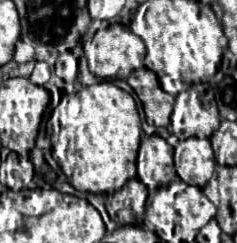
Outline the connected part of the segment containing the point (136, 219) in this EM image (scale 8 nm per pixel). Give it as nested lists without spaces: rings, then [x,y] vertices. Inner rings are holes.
[[[133,178],[123,186],[123,190],[108,195],[105,208],[113,222],[117,224],[138,224],[145,216],[148,190],[145,185]]]

